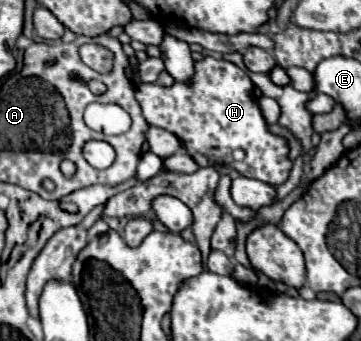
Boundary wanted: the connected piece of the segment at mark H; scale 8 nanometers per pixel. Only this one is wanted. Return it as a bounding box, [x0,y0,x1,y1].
[136,57,292,187]

